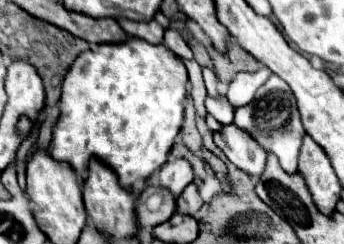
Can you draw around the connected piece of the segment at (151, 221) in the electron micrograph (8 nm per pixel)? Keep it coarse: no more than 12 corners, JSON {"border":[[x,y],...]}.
{"border":[[160,186],[138,196],[138,228],[154,228],[176,210],[176,198]]}

